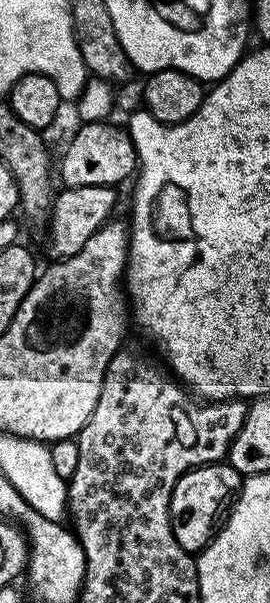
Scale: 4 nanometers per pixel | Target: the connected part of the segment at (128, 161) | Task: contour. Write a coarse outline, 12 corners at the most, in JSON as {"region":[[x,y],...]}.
{"region":[[112,121],[77,128],[58,159],[64,187],[116,187],[138,167]]}

